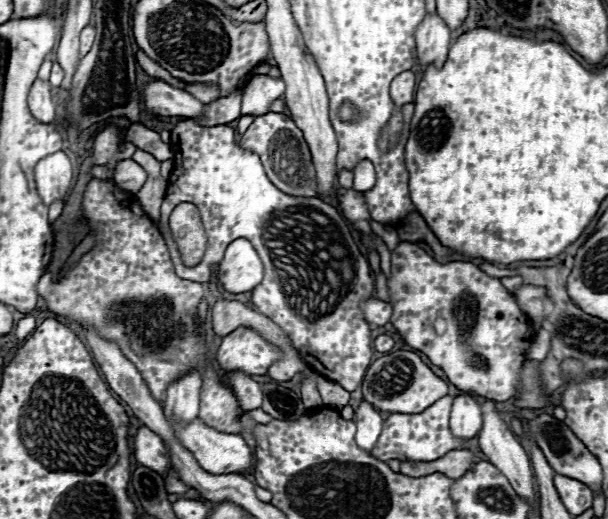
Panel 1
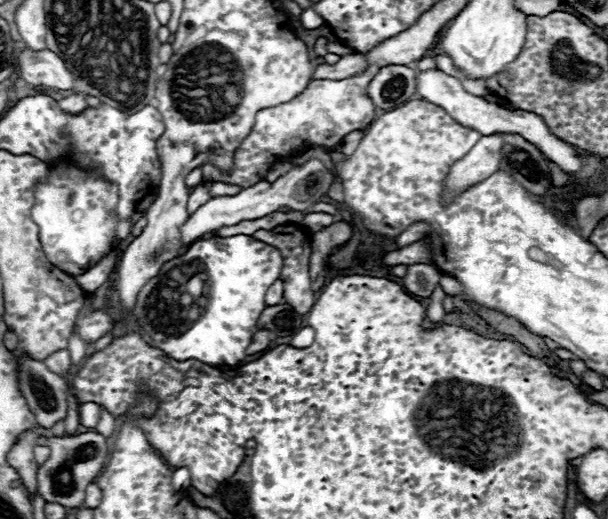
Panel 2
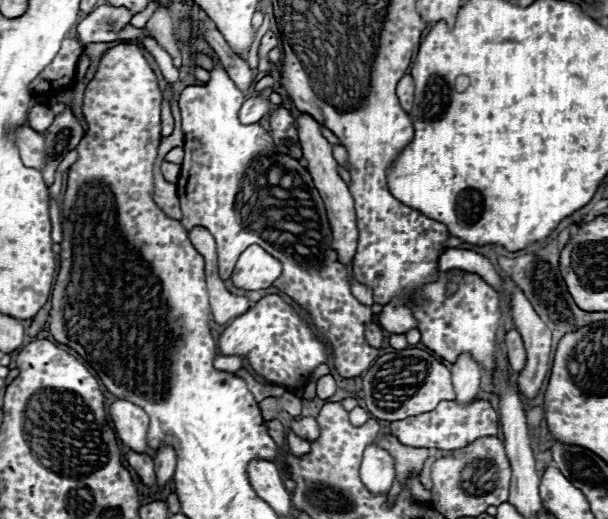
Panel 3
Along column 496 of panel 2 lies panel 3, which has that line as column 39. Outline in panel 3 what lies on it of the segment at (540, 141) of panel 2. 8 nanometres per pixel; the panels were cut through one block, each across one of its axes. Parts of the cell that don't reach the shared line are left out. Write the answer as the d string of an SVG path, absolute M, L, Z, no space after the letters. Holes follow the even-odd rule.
M36 104L36 106L30 110L30 114L28 114L28 124L30 124L36 132L44 132L44 130L52 124L52 120L54 120L54 114L52 114L52 110L50 110L48 106L44 106L44 104Z

